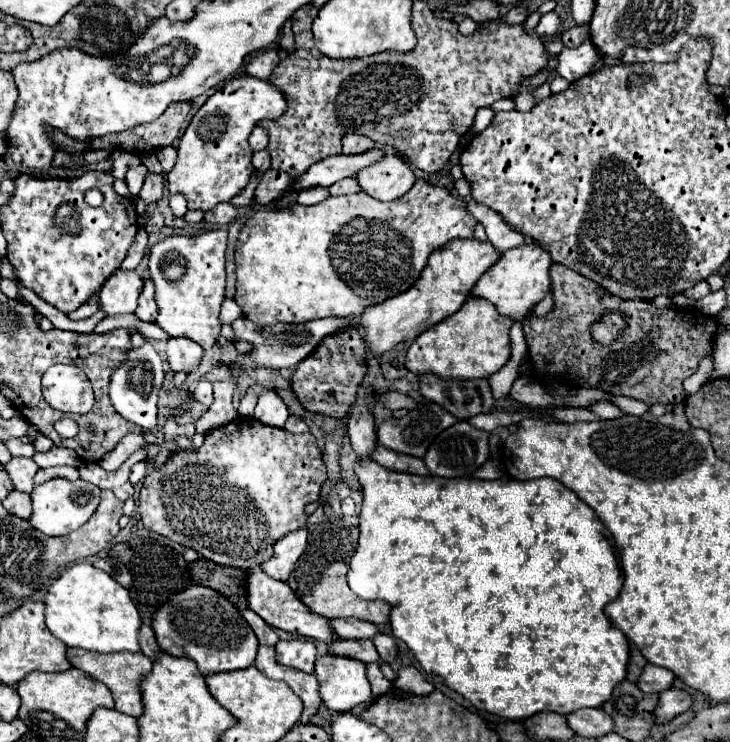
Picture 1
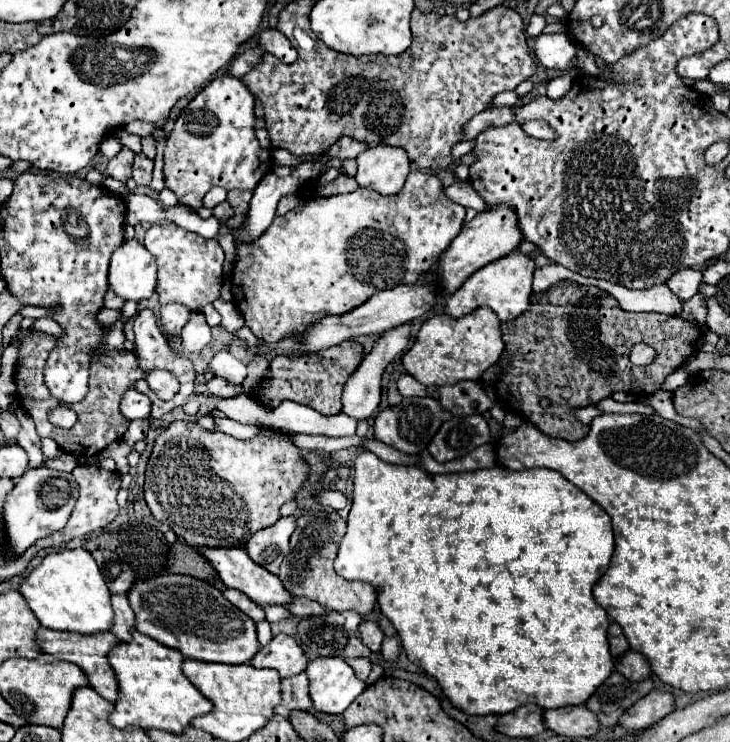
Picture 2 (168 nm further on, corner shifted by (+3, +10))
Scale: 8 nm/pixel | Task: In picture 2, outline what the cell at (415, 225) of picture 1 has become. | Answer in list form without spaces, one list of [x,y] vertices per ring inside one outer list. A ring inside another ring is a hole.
[[[411,171],[405,187],[397,195],[383,197],[371,189],[359,187],[347,195],[315,197],[301,203],[303,205],[287,215],[275,217],[269,231],[251,245],[237,245],[233,301],[245,325],[263,343],[297,337],[325,315],[345,315],[381,289],[415,283],[421,273],[435,267],[441,253],[459,235],[465,219],[465,207],[447,199],[443,183],[423,171]]]

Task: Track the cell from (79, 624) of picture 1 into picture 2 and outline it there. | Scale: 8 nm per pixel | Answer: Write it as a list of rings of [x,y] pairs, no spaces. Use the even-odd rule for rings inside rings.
[[[83,547],[61,549],[57,553],[45,555],[41,563],[21,581],[17,591],[35,613],[41,627],[91,635],[109,631],[113,623],[113,611],[109,603],[111,593],[99,573],[93,555]]]

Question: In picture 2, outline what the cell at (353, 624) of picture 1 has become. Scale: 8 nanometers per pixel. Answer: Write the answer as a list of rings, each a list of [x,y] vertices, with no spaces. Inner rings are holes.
[[[293,597],[293,601],[287,605],[287,609],[297,617],[311,617],[311,615],[319,615],[321,611],[325,611],[325,607],[321,607],[319,603],[313,603],[303,597]]]

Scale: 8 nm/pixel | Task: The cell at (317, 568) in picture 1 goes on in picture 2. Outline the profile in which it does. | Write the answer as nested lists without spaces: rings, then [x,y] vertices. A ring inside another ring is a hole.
[[[329,509],[319,511],[307,511],[297,517],[297,527],[291,537],[291,551],[285,555],[285,561],[281,563],[279,579],[283,581],[283,587],[291,595],[301,595],[311,601],[317,601],[319,605],[333,609],[333,611],[357,611],[359,615],[373,613],[377,593],[373,585],[369,583],[353,583],[343,579],[333,569],[333,559],[337,555],[337,547],[347,531],[347,521],[337,513]]]

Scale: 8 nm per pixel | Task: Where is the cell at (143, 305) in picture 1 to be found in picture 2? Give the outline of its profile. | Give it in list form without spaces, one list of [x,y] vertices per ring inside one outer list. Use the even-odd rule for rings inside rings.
[[[143,309],[143,311],[139,313],[139,317],[135,319],[135,349],[133,349],[133,353],[135,353],[137,363],[139,363],[139,367],[141,367],[143,371],[167,369],[167,371],[171,371],[171,373],[179,379],[179,383],[181,383],[181,391],[179,391],[171,401],[161,401],[161,399],[147,387],[147,383],[137,383],[137,385],[135,385],[135,389],[137,389],[139,393],[145,393],[147,397],[151,397],[151,419],[159,419],[161,415],[169,413],[171,409],[181,407],[181,405],[187,401],[187,397],[193,393],[193,389],[195,389],[193,363],[191,363],[189,357],[185,357],[181,351],[175,351],[175,349],[171,347],[169,335],[157,325],[157,319],[155,319],[153,311],[149,311],[149,309]]]

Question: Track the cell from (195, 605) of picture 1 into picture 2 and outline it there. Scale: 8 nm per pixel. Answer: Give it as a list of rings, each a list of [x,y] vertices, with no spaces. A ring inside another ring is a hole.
[[[157,575],[153,579],[145,581],[135,581],[131,589],[127,591],[129,605],[137,617],[135,629],[155,641],[159,641],[165,647],[181,651],[185,657],[199,659],[199,661],[215,661],[215,663],[231,663],[231,665],[241,665],[249,663],[253,655],[259,651],[259,641],[257,641],[257,631],[255,623],[251,621],[249,615],[245,615],[241,609],[231,605],[221,591],[217,591],[213,585],[193,579],[189,575]]]

